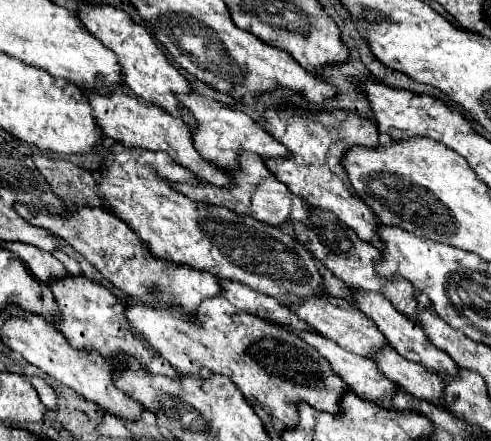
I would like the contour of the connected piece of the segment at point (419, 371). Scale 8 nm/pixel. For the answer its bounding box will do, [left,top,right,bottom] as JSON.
[372,347,442,405]

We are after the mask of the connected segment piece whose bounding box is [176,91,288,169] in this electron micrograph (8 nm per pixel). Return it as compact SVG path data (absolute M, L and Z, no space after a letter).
M178 93L176 99L192 113L196 125L190 127L194 149L206 159L212 161L220 169L234 169L238 151L252 151L262 157L288 157L288 149L280 145L270 133L266 133L254 119L250 119L240 109L220 107L220 101L202 97L198 93Z

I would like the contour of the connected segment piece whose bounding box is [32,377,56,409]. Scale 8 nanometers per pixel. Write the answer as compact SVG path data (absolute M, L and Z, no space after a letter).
M32 377L32 385L34 385L34 389L40 393L42 403L44 403L48 409L54 409L54 407L56 407L56 393L54 393L54 389L52 389L44 379L40 379L40 377Z

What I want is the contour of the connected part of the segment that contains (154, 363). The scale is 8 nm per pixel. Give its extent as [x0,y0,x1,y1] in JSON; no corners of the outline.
[50,275,178,377]

